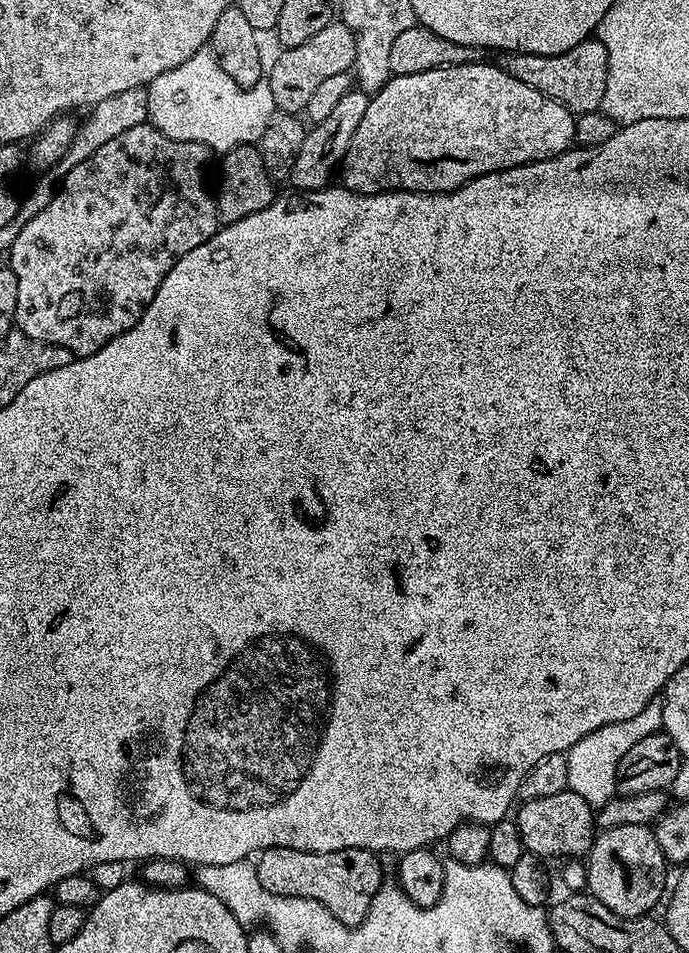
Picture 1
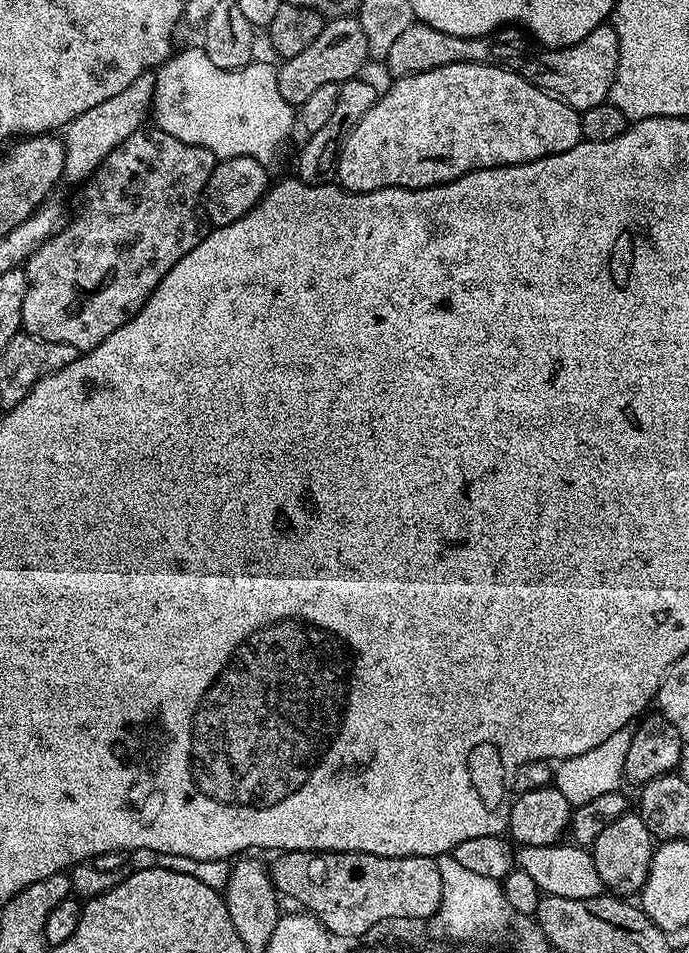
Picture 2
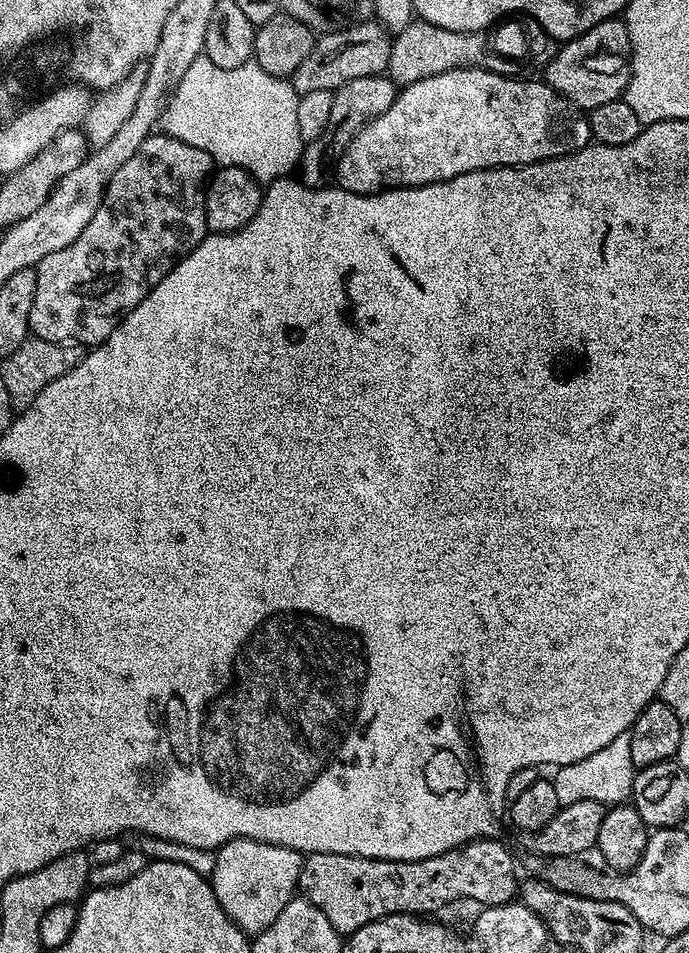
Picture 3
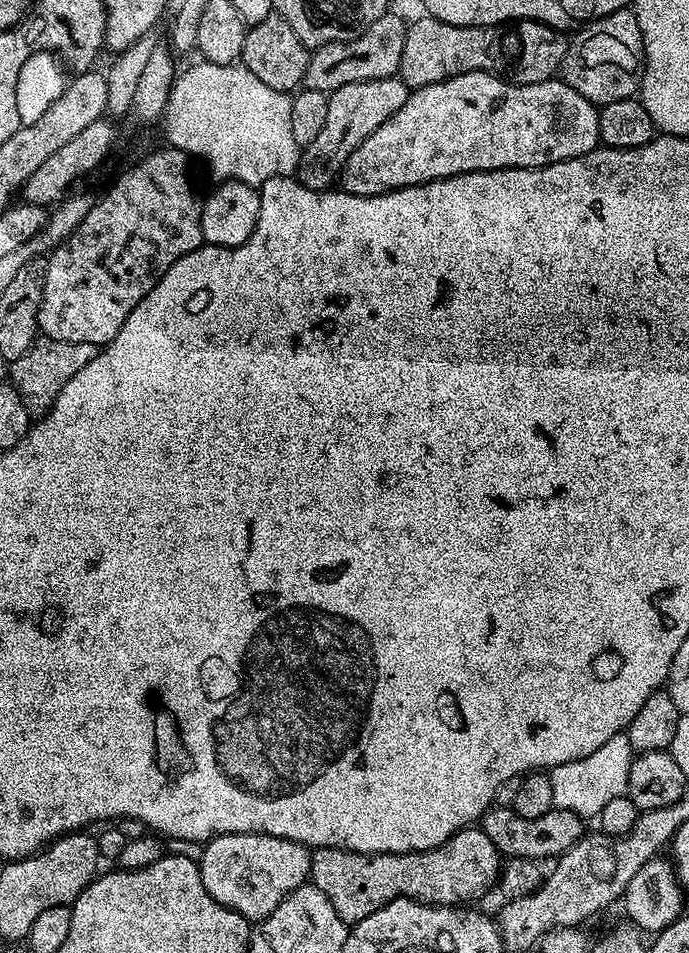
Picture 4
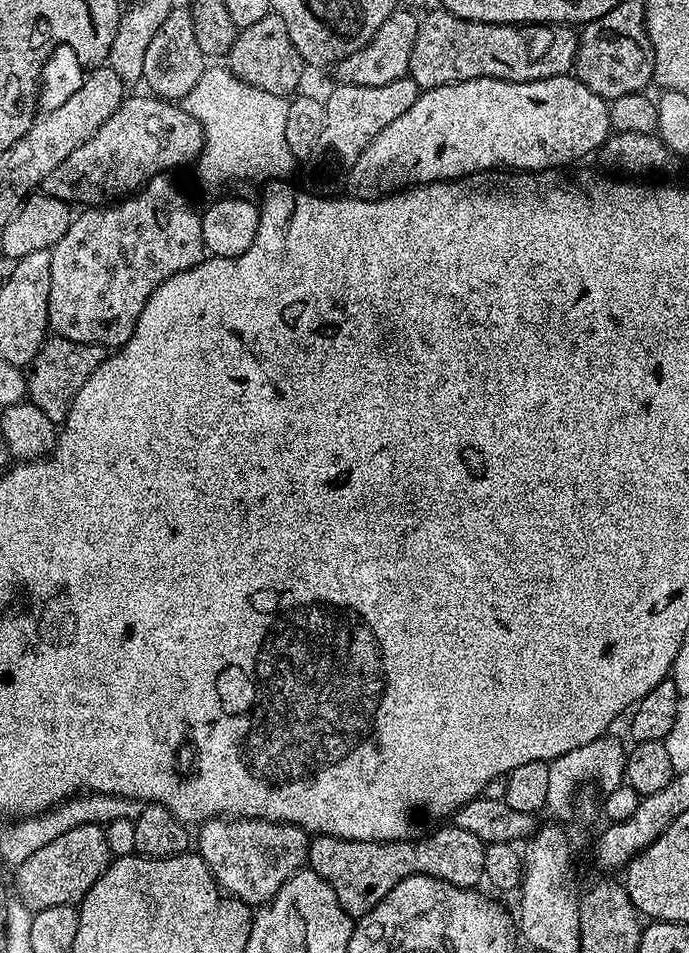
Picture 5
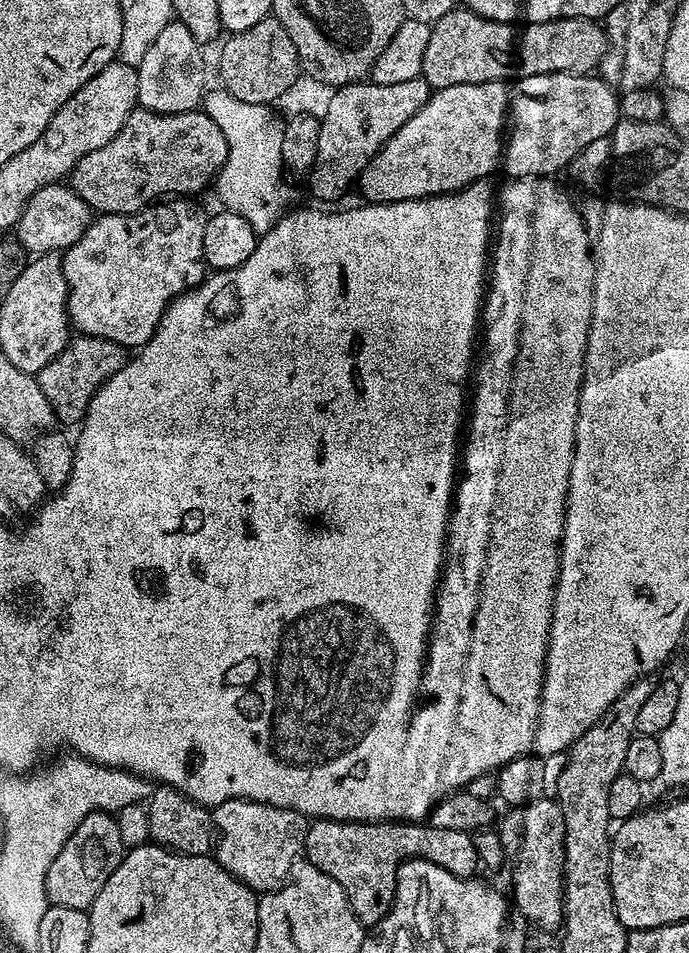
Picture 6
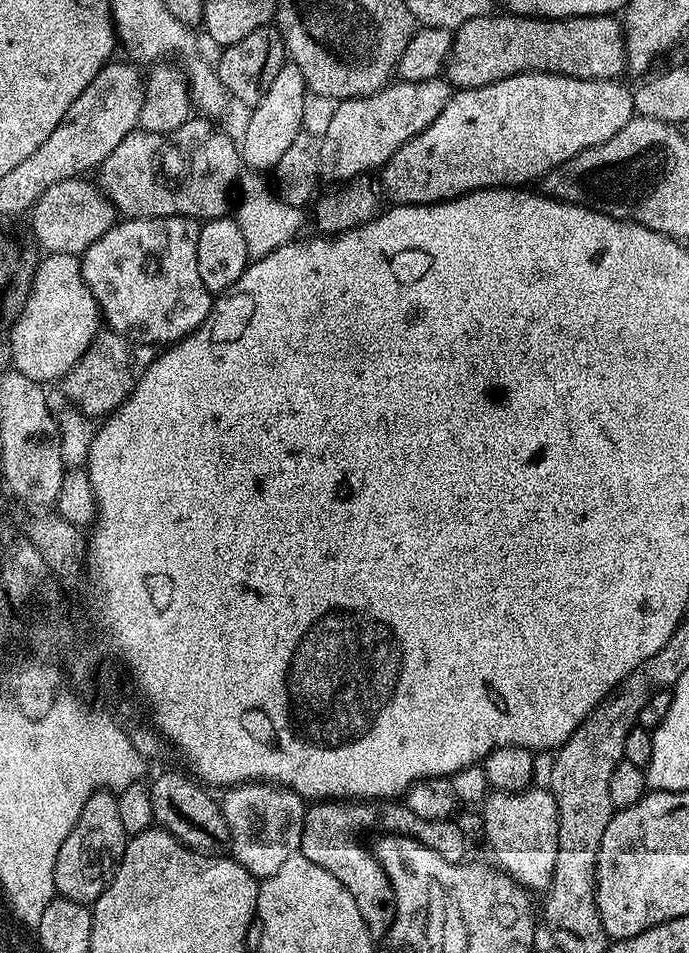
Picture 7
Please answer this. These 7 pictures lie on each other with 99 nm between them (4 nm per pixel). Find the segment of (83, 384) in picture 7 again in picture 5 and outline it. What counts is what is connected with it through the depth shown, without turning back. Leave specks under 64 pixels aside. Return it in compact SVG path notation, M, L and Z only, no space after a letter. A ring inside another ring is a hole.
M58 335L45 339L36 351L36 357L26 368L26 396L50 422L63 425L66 414L74 402L74 394L82 390L82 382L94 374L94 370L104 361L106 349L101 344L74 342Z

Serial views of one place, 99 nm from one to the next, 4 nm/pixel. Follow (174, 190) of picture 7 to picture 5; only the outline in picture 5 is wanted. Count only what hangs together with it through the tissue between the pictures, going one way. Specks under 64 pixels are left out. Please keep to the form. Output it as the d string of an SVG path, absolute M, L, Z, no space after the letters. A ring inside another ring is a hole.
M125 95L118 110L98 126L95 134L72 151L66 162L46 174L43 195L58 198L69 206L100 206L105 201L116 202L131 196L156 176L171 173L171 168L199 161L204 134L188 109L157 95L145 95Z

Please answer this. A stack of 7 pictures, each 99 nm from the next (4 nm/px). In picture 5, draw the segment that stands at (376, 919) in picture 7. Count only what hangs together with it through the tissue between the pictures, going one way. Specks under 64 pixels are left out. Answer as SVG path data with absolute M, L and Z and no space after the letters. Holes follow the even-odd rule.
M440 826L437 832L429 831L414 840L375 840L374 842L362 842L361 840L347 840L346 838L334 838L333 836L313 835L308 841L307 867L319 874L323 880L338 894L338 902L342 910L353 918L366 915L398 882L402 882L411 876L429 876L442 882L448 882L459 888L476 888L485 879L483 868L483 854L485 845L474 834L455 826Z

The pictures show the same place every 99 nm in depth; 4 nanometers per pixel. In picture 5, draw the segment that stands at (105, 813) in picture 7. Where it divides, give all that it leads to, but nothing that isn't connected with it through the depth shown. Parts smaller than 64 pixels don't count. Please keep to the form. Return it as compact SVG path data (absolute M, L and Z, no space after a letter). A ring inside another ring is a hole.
M84 824L80 828L67 830L52 842L46 843L34 854L30 854L14 872L14 888L20 900L32 910L39 910L46 906L62 906L63 904L79 905L84 895L98 882L98 878L108 869L113 859L112 852L107 846L105 829L99 824Z

